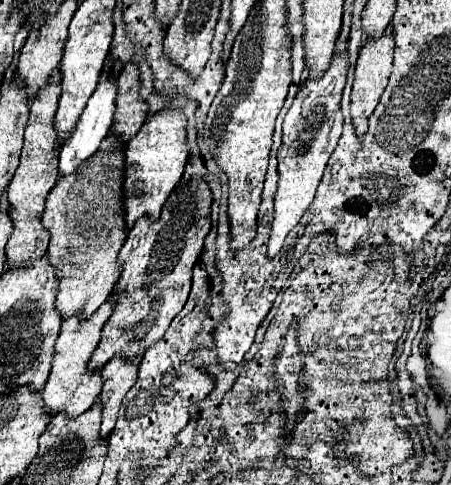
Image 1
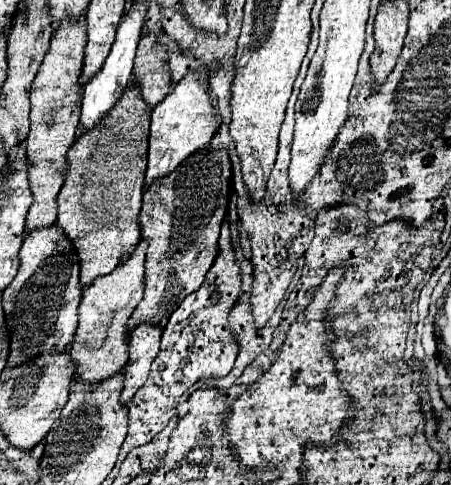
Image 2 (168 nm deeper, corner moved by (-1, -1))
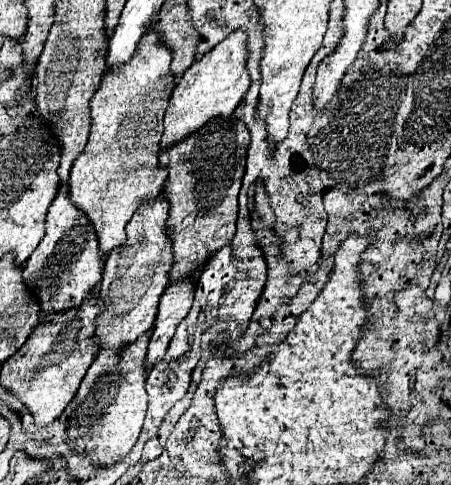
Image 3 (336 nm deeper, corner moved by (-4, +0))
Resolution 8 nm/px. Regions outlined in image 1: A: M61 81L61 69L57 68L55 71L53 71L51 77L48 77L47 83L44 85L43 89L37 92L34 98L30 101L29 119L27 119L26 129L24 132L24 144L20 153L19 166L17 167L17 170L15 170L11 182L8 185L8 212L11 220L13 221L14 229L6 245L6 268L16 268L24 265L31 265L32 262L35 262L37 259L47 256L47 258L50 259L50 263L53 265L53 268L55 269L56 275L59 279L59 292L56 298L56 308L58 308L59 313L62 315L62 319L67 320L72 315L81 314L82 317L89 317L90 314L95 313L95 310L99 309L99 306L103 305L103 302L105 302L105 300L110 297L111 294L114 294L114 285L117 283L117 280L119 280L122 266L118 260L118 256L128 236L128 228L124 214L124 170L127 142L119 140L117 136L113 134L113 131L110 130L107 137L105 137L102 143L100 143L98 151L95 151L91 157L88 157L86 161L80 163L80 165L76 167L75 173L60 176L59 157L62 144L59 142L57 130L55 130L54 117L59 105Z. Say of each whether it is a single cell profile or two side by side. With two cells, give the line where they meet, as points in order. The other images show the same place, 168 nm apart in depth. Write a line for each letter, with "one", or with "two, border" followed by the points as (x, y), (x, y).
A: two, border (59, 175), (44, 198), (41, 223), (49, 234), (46, 255)

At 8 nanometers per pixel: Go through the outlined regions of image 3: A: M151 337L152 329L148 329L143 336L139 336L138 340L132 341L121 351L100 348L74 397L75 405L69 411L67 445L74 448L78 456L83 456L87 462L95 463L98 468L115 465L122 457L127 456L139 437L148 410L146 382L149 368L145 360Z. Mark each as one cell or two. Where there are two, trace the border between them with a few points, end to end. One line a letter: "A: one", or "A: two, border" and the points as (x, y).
A: one

